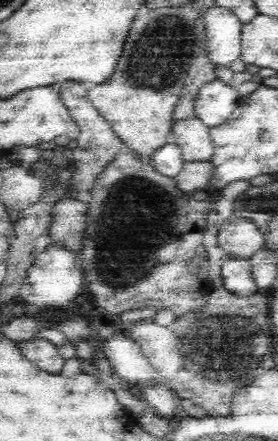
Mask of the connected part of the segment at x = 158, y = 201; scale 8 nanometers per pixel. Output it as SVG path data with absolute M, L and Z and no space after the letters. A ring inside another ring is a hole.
M126 147L104 167L91 189L92 199L88 203L84 239L86 243L77 255L81 267L86 271L90 291L113 321L123 311L146 306L158 309L169 307L179 316L197 310L212 288L207 276L207 253L202 239L206 231L206 217L215 203L214 197L204 190L194 191L194 195L184 195L178 191L175 179L160 176L149 160L148 156Z

